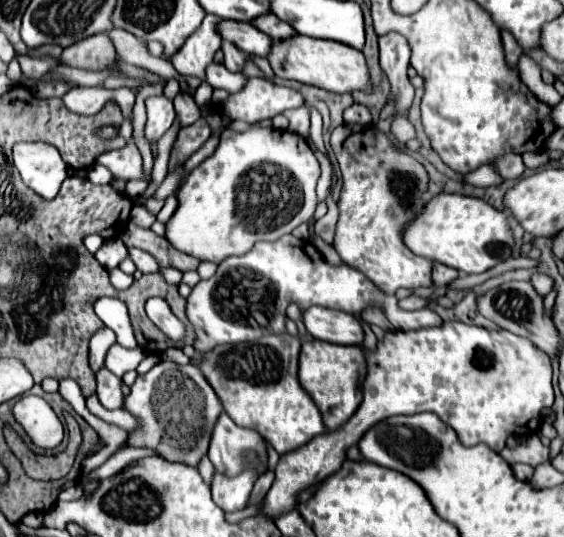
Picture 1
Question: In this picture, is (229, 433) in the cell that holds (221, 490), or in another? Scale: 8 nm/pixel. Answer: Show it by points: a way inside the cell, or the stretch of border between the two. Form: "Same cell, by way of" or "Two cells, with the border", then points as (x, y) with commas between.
Two cells, with the border (216, 471), (220, 471), (221, 474), (227, 474), (229, 478), (234, 478), (240, 475), (242, 471), (245, 471), (245, 454), (253, 451), (259, 457)

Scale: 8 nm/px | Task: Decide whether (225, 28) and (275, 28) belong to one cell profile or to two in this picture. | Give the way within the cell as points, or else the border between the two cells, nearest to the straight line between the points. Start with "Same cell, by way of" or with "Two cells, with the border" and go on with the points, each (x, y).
Two cells, with the border (252, 23), (256, 29), (266, 33), (273, 41)

